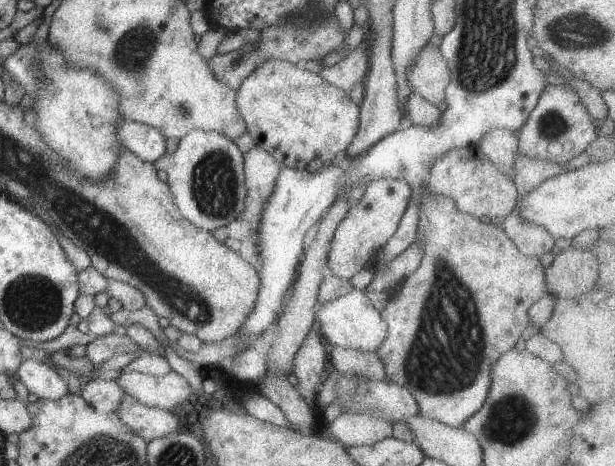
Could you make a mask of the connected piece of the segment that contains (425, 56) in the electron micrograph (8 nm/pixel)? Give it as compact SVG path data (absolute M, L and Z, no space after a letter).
M427 43L421 47L417 61L409 71L411 92L437 106L445 98L444 90L448 81L445 59L440 55L438 47L431 47Z

